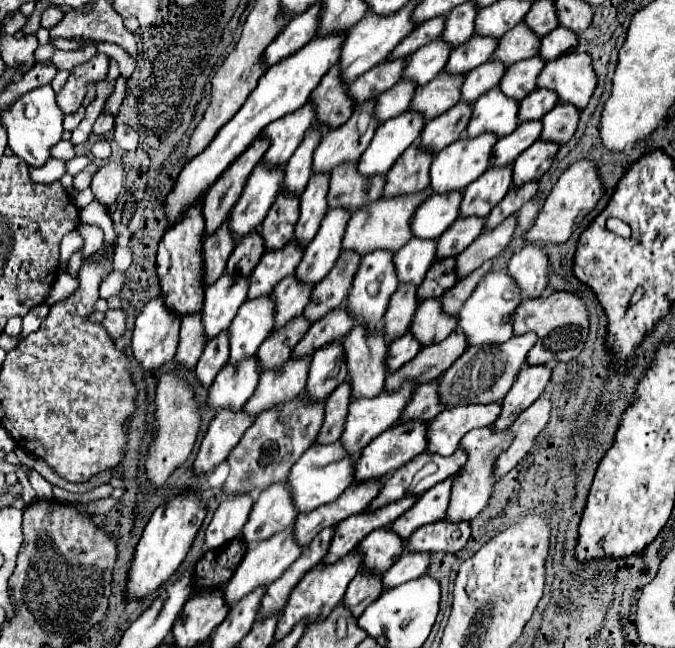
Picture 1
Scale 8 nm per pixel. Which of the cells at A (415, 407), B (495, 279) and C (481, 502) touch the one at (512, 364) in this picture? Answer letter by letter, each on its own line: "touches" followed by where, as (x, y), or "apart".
A: touches (439, 394)
B: touches (493, 342)
C: apart

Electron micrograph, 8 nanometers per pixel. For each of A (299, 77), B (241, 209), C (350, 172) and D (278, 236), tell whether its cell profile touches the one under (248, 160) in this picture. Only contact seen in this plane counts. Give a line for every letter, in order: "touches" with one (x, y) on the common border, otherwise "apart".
A: touches (230, 164)
B: touches (244, 187)
C: apart
D: apart

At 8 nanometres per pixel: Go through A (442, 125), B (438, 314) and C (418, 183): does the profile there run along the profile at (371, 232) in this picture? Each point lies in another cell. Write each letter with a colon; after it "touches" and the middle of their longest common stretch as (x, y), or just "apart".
A: apart
B: apart
C: touches (407, 194)

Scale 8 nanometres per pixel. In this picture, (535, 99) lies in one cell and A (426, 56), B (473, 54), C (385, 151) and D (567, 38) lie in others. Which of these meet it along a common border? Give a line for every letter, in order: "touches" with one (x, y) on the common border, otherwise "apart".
A: apart
B: apart
C: apart
D: apart

